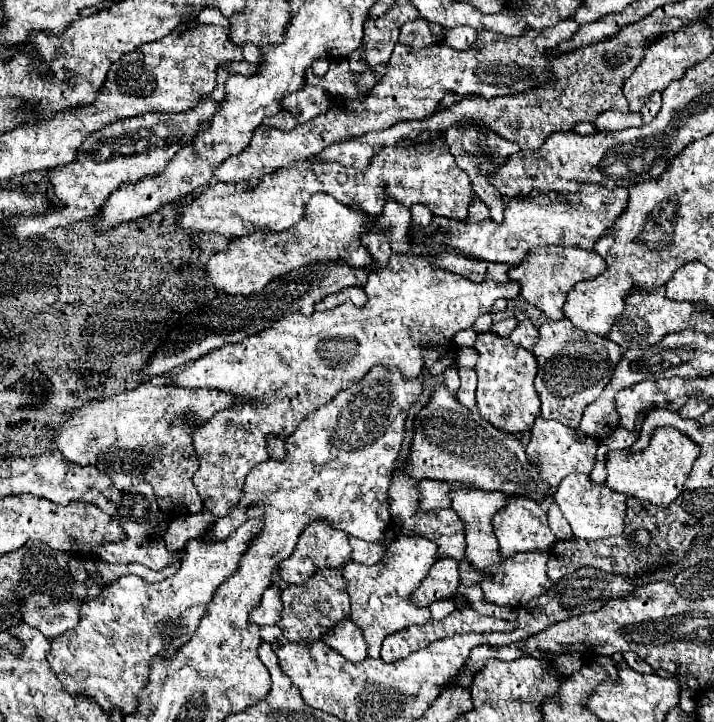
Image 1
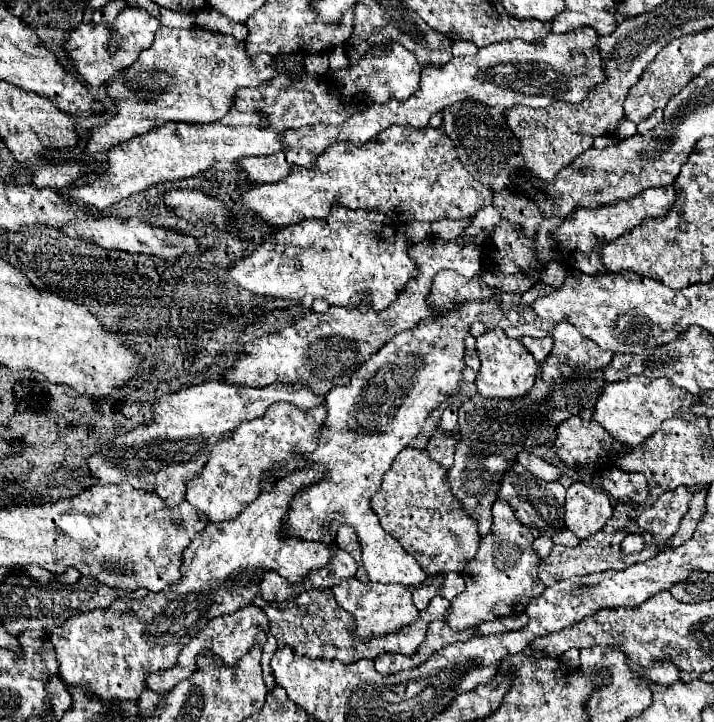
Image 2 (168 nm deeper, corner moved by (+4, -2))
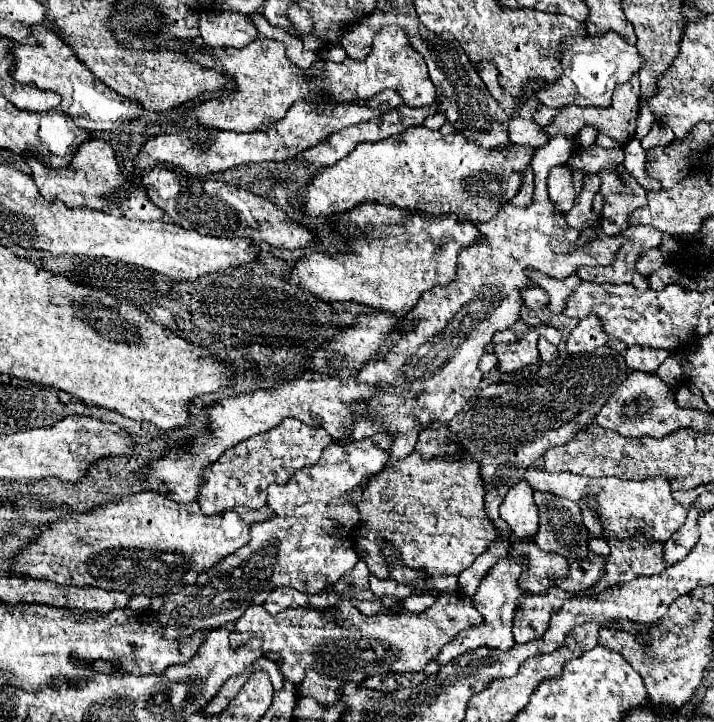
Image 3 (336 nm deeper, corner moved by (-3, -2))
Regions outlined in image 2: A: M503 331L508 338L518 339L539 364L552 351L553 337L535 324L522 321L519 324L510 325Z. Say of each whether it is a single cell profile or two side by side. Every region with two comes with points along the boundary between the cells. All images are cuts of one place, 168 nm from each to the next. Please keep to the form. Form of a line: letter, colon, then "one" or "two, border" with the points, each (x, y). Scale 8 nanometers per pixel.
A: two, border (549, 335), (539, 338), (524, 335), (518, 339)

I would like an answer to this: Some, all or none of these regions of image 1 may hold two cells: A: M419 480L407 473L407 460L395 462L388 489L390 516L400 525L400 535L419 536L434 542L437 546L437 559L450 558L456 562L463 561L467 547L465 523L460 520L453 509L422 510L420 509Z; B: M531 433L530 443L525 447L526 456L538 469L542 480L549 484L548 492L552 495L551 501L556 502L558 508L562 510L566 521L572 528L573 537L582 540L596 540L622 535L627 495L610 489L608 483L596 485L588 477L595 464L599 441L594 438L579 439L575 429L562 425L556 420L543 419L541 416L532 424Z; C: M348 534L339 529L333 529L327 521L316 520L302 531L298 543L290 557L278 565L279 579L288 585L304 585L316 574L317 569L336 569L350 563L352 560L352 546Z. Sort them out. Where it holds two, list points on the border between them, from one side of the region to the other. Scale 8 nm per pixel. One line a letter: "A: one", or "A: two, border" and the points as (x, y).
A: one
B: two, border (588, 475), (580, 470), (570, 472), (559, 483), (552, 495)
C: one

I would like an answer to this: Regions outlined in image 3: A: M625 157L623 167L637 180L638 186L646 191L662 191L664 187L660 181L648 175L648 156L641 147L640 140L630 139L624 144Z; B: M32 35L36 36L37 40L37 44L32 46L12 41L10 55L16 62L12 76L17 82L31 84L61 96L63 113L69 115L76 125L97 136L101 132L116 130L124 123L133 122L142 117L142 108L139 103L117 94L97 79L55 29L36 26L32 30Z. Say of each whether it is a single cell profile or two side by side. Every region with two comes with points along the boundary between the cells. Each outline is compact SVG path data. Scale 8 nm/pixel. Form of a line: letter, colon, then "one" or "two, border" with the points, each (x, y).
A: one
B: one

